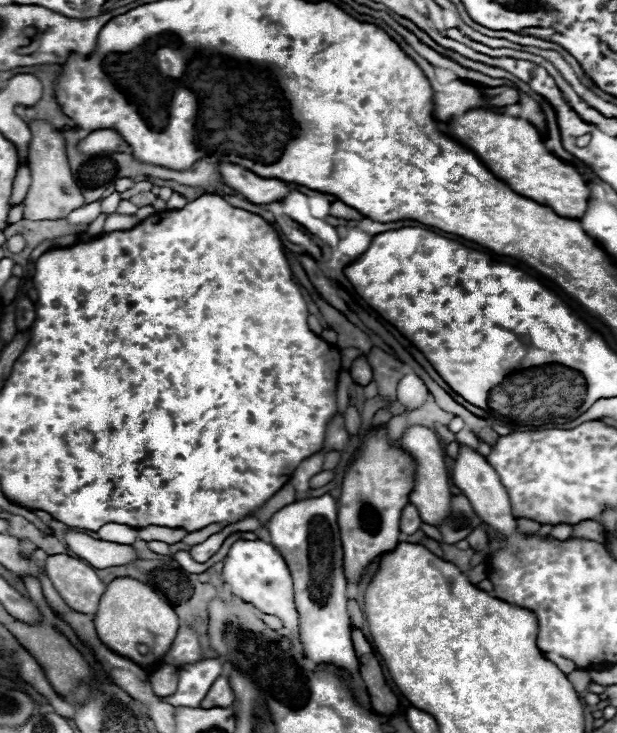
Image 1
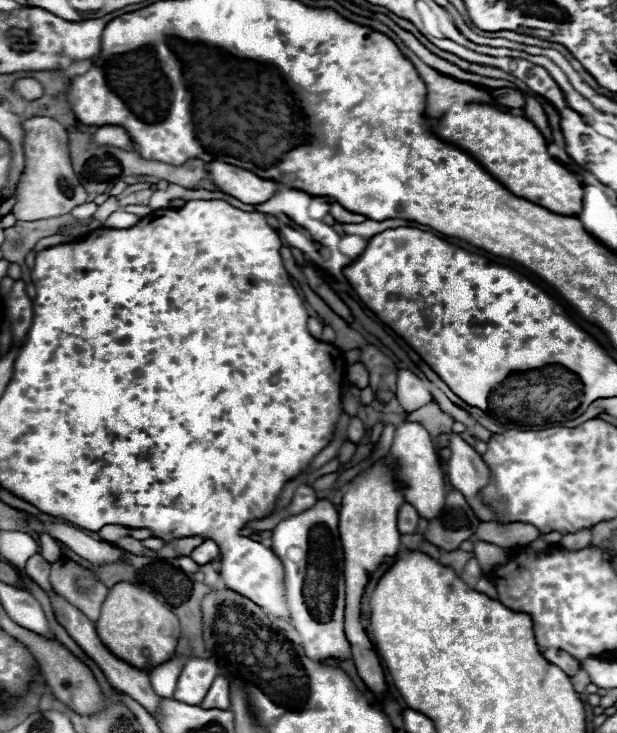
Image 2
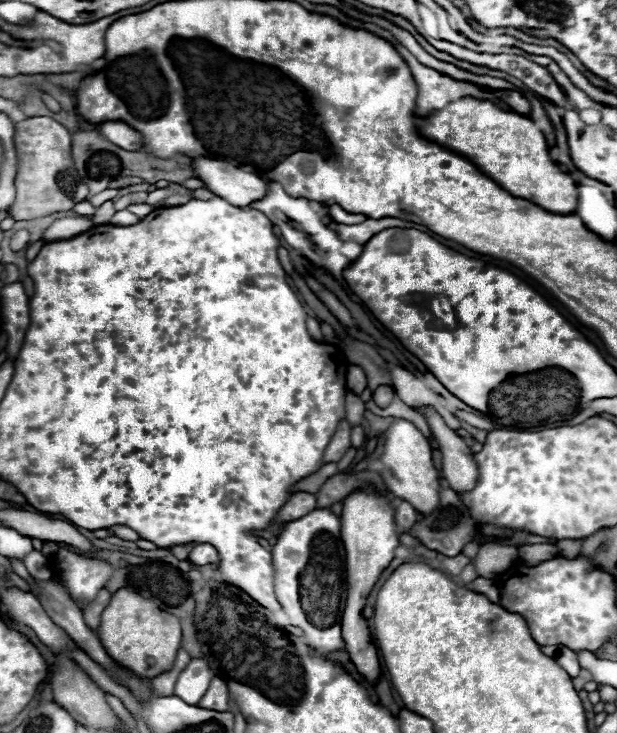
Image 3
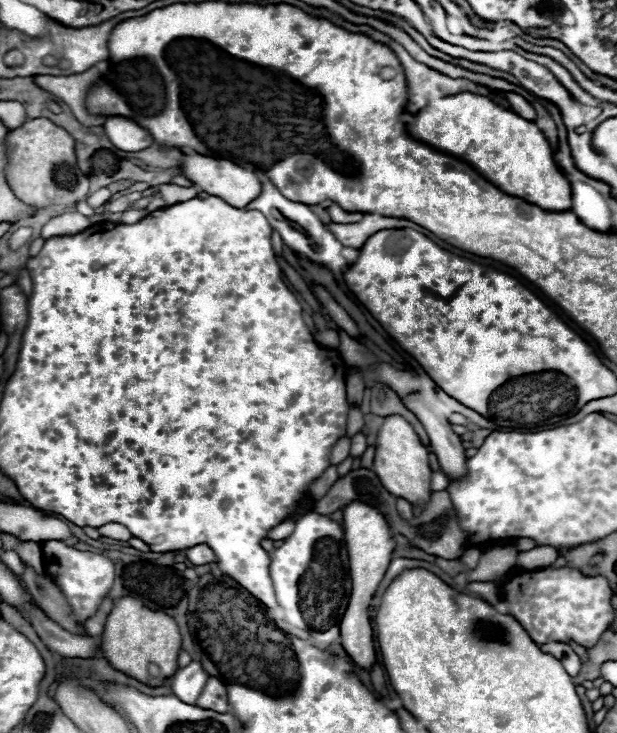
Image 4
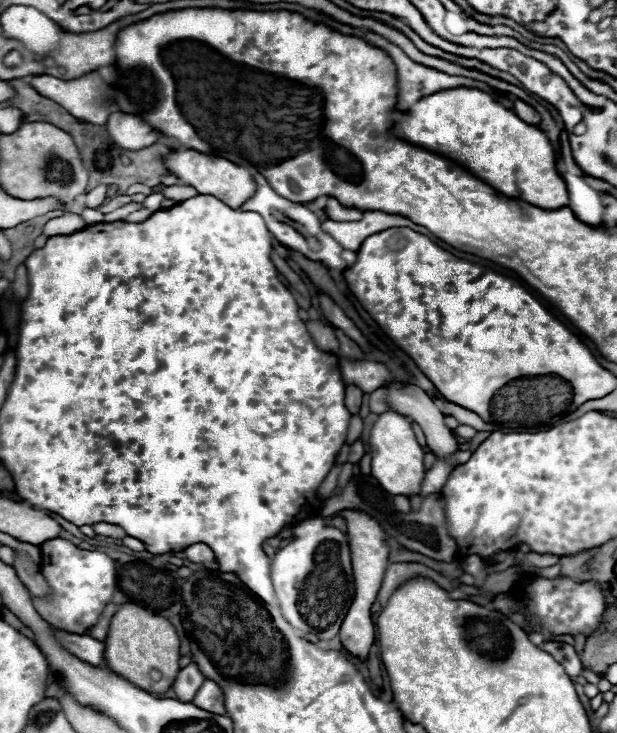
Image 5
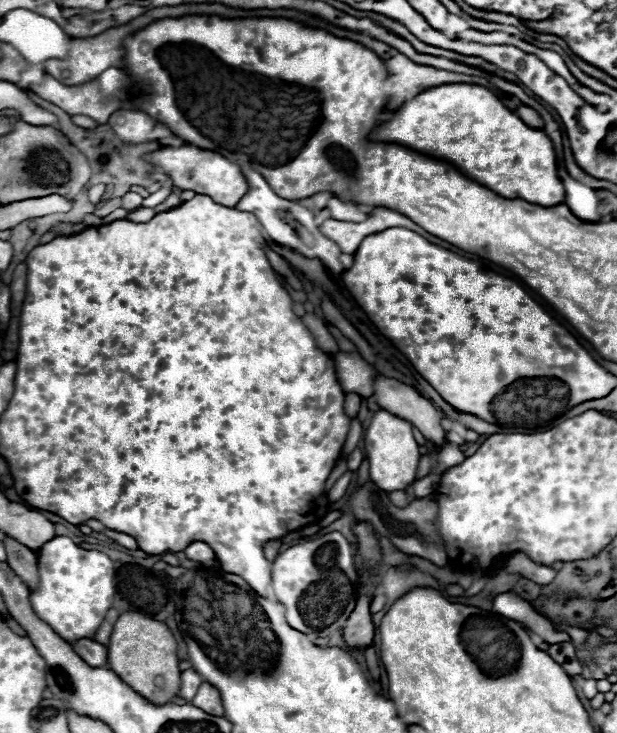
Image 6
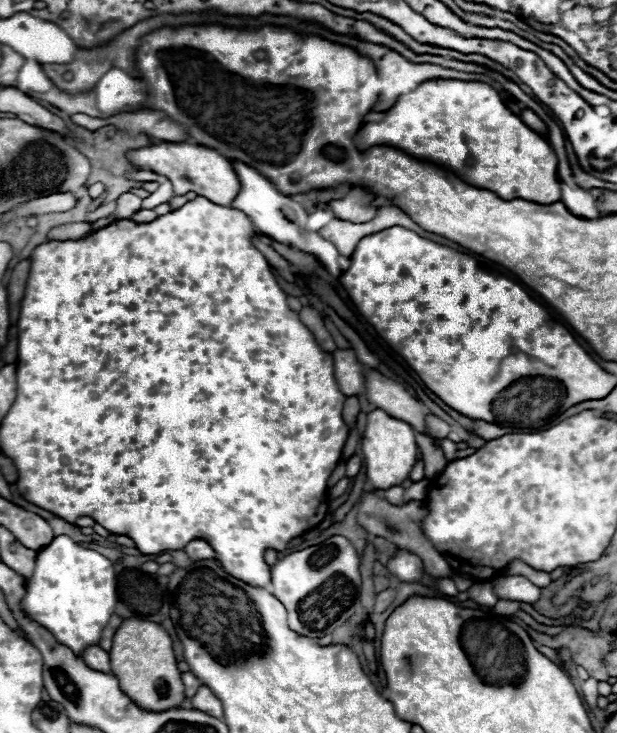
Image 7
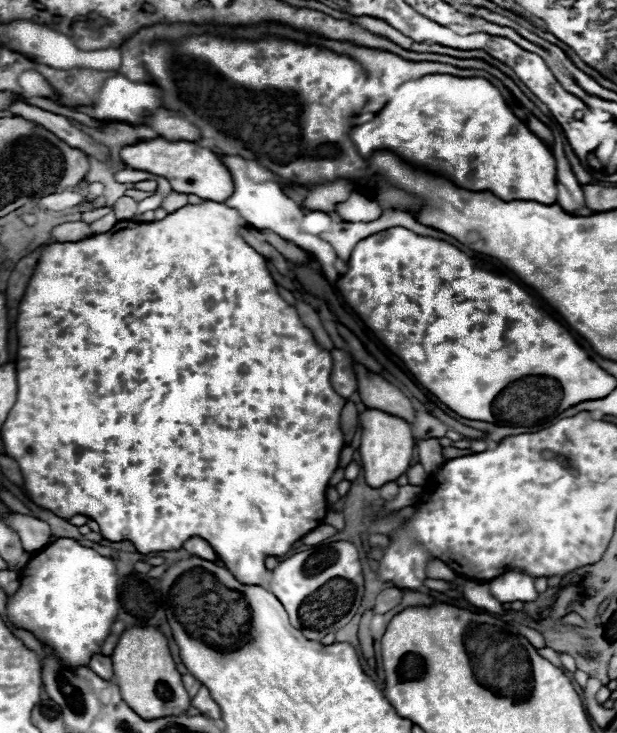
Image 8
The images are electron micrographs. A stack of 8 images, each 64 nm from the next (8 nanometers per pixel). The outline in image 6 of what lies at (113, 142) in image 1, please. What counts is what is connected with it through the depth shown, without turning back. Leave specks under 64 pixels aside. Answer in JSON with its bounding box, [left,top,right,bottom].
[108,110,174,144]

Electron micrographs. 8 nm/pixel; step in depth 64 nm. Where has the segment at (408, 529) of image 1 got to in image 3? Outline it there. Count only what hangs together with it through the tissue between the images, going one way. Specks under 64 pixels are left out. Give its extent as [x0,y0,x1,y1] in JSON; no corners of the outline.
[396,500,418,532]

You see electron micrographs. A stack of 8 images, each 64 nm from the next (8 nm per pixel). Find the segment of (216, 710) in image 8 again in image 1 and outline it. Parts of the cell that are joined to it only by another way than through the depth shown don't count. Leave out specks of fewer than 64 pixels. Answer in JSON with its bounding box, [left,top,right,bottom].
[202,676,234,708]

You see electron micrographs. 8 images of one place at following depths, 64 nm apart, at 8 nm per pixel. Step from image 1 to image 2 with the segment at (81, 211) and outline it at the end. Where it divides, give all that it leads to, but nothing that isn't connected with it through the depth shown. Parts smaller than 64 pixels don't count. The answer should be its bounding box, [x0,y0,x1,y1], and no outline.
[70,202,98,222]

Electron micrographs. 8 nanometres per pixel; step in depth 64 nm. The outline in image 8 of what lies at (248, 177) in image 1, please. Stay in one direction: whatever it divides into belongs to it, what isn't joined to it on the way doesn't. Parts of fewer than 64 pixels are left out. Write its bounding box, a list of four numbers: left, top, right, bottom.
[120,138,234,202]

